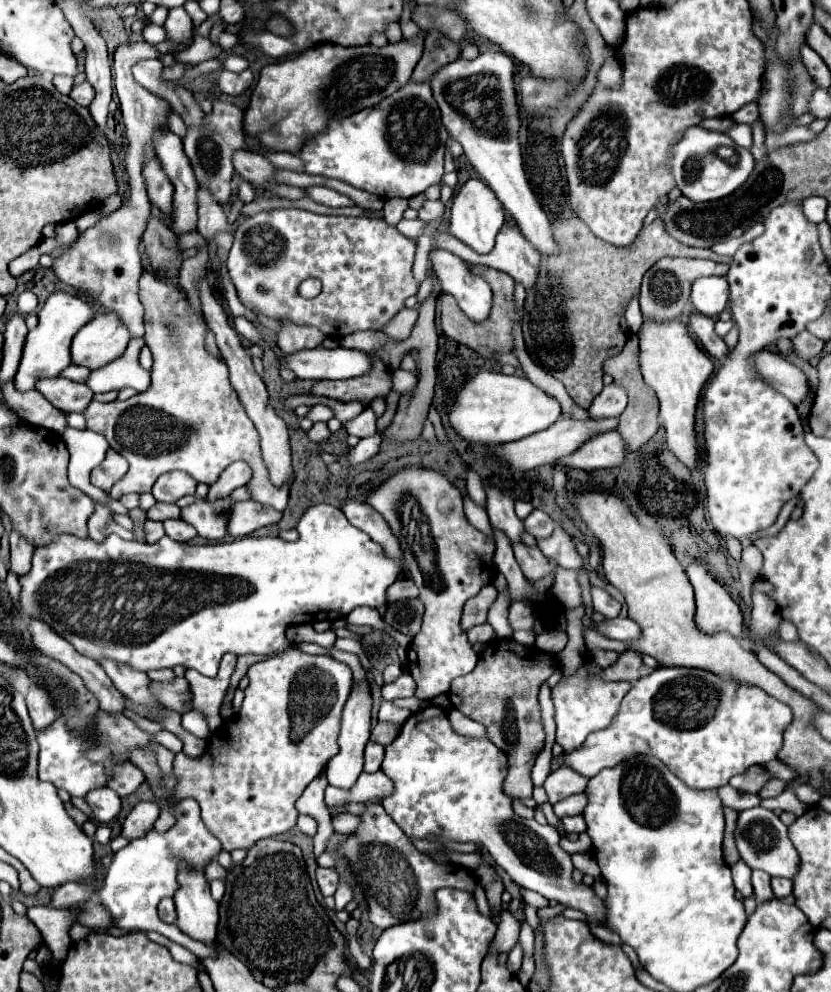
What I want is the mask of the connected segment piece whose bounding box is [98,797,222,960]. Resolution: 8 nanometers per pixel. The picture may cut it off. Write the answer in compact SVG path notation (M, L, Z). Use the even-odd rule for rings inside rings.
M192 797L178 801L176 819L178 819L176 825L166 833L156 833L154 829L150 829L144 837L132 839L124 849L114 853L114 861L106 873L98 897L100 903L108 909L114 927L122 931L156 931L172 939L174 943L180 943L202 960L216 954L214 947L184 935L176 925L166 925L164 921L160 921L156 905L160 903L162 897L172 897L174 891L178 889L176 883L178 861L174 857L182 857L182 861L186 861L190 867L204 867L212 857L220 853L222 847L220 841L206 829L200 817L200 807Z

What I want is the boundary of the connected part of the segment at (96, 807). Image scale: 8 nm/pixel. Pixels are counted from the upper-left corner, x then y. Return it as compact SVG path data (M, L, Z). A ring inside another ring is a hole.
M108 787L94 789L84 799L90 805L94 819L100 821L100 823L112 821L118 815L118 811L120 811L120 797L112 789L108 789Z

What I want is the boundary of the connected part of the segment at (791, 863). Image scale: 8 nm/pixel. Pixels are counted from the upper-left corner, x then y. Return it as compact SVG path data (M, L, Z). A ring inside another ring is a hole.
M752 807L746 809L738 815L736 821L736 847L738 853L742 857L742 861L750 867L750 869L760 869L772 877L794 877L798 871L798 853L792 847L790 839L788 839L788 827L778 819L778 815L774 811L768 811L764 807Z

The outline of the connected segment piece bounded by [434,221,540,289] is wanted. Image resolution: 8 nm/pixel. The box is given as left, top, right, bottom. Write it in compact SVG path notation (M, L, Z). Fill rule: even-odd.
M506 221L504 229L500 229L498 237L496 237L496 247L488 253L488 255L476 255L472 249L468 249L462 241L458 241L456 237L452 235L446 235L446 233L438 233L434 235L434 245L440 247L440 249L448 249L452 251L454 255L462 257L464 261L472 263L472 265L490 265L498 271L504 271L508 275L512 275L516 281L522 281L524 287L532 287L536 283L536 277L538 277L538 265L540 265L540 255L536 253L536 249L532 249L532 243L520 233L520 227L516 225L516 221Z

